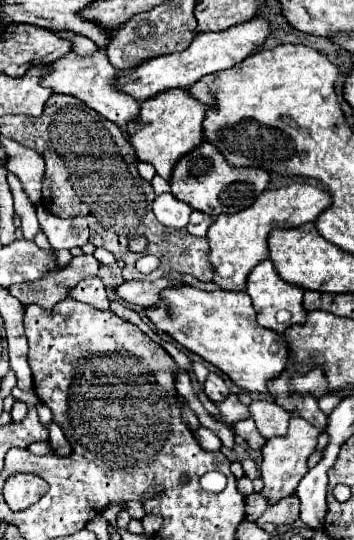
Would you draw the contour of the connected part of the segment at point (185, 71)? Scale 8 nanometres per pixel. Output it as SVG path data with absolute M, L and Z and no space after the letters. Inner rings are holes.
M256 16L244 24L232 26L222 32L200 32L184 52L152 58L134 70L118 72L118 84L120 84L118 88L128 92L130 96L134 96L136 100L152 98L170 88L190 88L202 76L232 68L232 66L244 62L248 58L248 54L252 56L258 50L262 50L262 44L268 38L268 34L270 34L270 24L262 16Z

